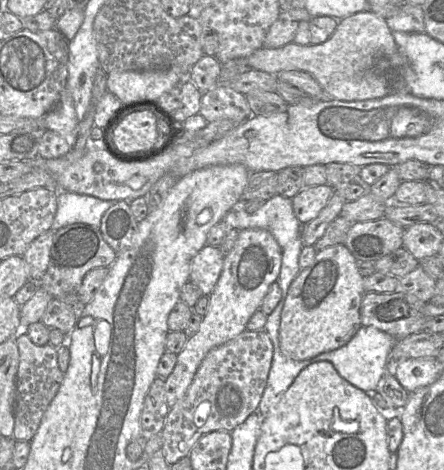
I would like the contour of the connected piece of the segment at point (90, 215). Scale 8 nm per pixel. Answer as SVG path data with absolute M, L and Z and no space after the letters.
M59 191L57 210L50 230L56 231L73 223L83 223L100 229L103 214L116 202L90 195Z

